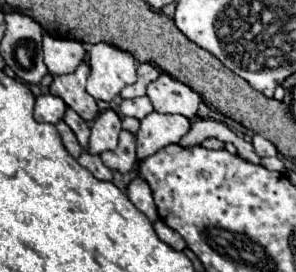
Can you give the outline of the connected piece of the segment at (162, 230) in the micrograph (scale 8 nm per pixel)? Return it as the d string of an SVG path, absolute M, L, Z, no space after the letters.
M156 220L154 222L154 230L156 230L156 234L166 242L166 244L170 244L170 246L174 246L176 250L184 250L186 248L186 242L184 242L184 238L176 232L176 230L172 230L172 228L168 228L162 220Z

